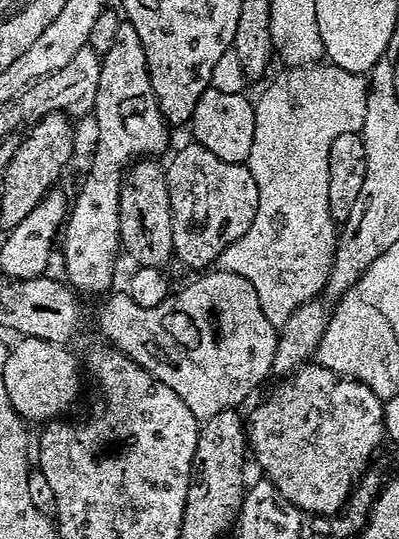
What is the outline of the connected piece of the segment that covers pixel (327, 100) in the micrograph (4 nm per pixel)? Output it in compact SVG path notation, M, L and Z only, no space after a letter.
M318 62L307 64L305 67L286 67L286 72L281 72L265 89L261 92L261 97L256 97L253 113L255 114L255 138L251 142L251 154L247 161L247 166L251 174L256 178L259 186L259 210L255 214L255 222L251 222L251 230L243 234L243 238L236 240L221 255L219 264L226 272L234 272L247 282L253 284L253 289L257 292L257 297L261 300L263 310L267 314L267 320L273 327L280 330L300 304L305 304L308 300L314 299L318 295L317 291L321 287L326 287L329 279L329 271L333 266L333 255L337 251L339 243L339 228L335 223L331 210L329 209L329 199L327 198L326 173L323 171L323 162L329 159L329 144L337 136L338 132L360 132L365 115L367 114L367 98L369 97L369 85L366 77L360 72L348 72L339 66L328 62Z

